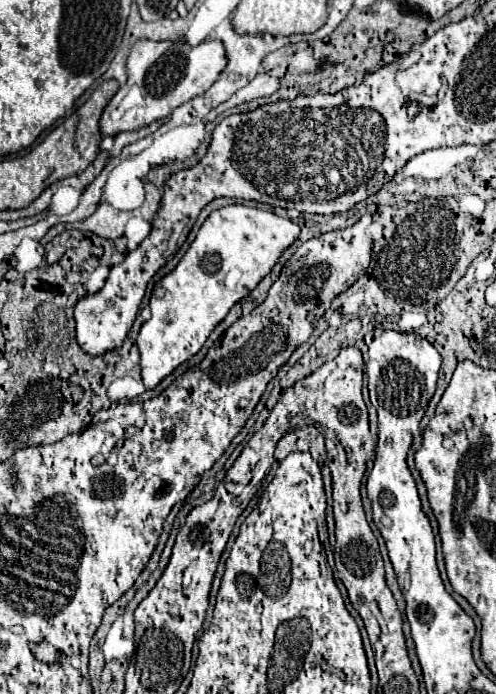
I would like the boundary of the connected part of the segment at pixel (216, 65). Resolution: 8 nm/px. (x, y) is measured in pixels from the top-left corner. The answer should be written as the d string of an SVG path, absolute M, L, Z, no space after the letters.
M137 41L127 59L127 85L115 93L101 115L101 135L115 137L123 131L135 131L167 117L175 107L203 95L225 69L225 63L225 49L219 41L199 43L195 47L187 47L179 41Z

